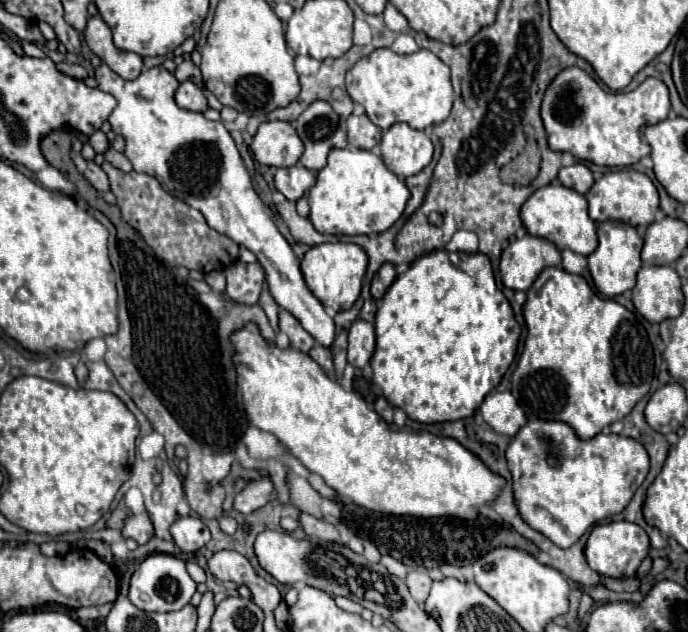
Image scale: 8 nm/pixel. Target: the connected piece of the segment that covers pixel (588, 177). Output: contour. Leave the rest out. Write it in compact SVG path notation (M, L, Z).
M576 163L572 167L562 167L558 173L558 179L562 181L564 187L570 187L582 195L586 195L594 183L594 177L584 163Z

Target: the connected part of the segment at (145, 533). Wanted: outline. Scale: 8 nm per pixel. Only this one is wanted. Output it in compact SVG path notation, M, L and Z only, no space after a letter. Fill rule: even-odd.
M148 513L126 517L122 527L122 537L134 539L138 545L148 543L154 537L154 527L152 527L152 521L148 519Z

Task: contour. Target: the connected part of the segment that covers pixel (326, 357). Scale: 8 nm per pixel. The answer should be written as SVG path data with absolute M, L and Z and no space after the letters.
M316 345L312 351L310 351L310 357L320 365L320 367L324 367L330 375L334 373L334 363L332 363L332 353L326 349L326 347L320 347L320 345Z

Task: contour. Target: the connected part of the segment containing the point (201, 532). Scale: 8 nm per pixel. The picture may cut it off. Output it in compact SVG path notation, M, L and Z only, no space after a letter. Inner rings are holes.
M186 515L178 517L176 523L170 527L174 543L184 551L184 553L196 553L200 547L204 547L210 541L210 531L202 523L200 517Z

